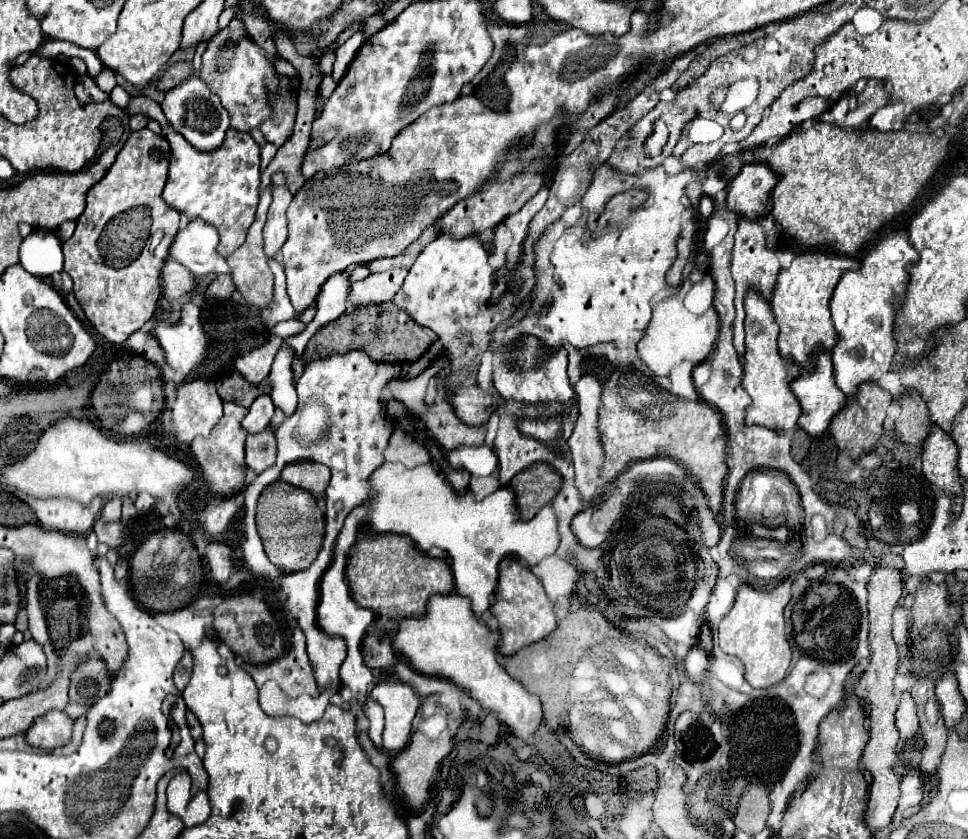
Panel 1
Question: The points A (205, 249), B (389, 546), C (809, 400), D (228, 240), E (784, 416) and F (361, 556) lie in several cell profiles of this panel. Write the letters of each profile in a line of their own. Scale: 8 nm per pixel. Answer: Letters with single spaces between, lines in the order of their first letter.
A
B F
C
D
E

